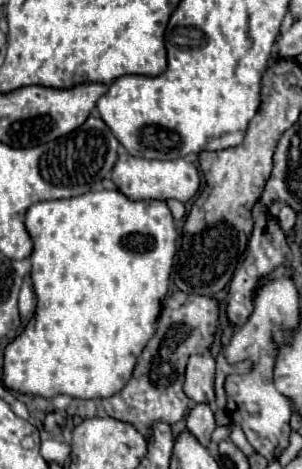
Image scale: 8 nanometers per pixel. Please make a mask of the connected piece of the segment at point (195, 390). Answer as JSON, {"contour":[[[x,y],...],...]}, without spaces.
{"contour":[[[211,355],[189,359],[183,391],[193,403],[215,403],[215,359]]]}

